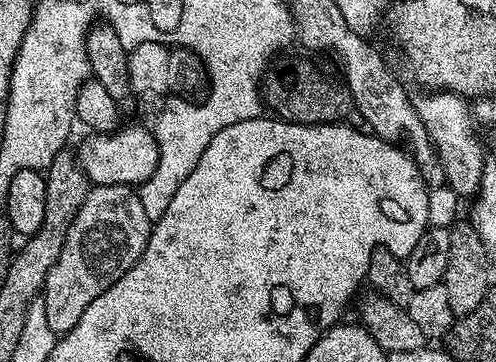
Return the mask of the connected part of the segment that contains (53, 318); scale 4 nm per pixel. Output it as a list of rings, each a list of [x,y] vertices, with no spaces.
[[[111,184],[110,186],[96,186],[90,189],[87,200],[77,210],[73,217],[71,228],[65,237],[63,248],[59,252],[59,260],[45,274],[43,287],[43,301],[47,324],[57,335],[65,334],[75,324],[79,324],[79,316],[87,312],[87,304],[95,300],[95,296],[103,296],[115,280],[119,280],[143,256],[153,231],[153,223],[149,221],[147,212],[143,212],[140,193],[132,185]]]

